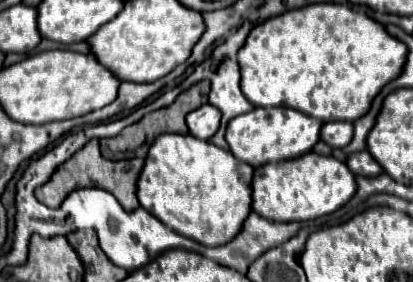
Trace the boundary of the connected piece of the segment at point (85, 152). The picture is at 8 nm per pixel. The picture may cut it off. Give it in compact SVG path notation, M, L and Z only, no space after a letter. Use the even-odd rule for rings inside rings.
M91 139L71 159L67 159L63 165L59 165L57 171L51 175L51 179L43 187L37 187L35 189L35 197L43 205L55 209L77 187L93 187L95 185L95 187L101 187L101 189L111 191L115 195L115 199L123 205L125 211L133 211L133 209L139 207L139 201L137 201L135 191L137 191L137 177L139 177L139 171L141 169L143 169L143 159L129 159L129 161L109 161L109 159L105 159L99 153L97 139Z

